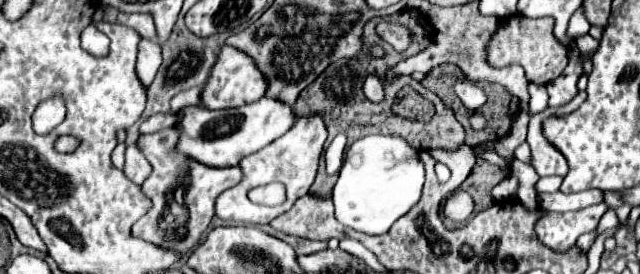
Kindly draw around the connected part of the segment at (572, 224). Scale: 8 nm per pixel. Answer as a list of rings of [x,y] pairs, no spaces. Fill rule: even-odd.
[[[604,201],[580,211],[565,213],[549,211],[538,220],[538,225],[534,225],[534,231],[546,247],[558,253],[564,253],[570,247],[574,247],[580,235],[594,231],[598,227],[600,217],[606,211],[608,211],[608,205]]]

